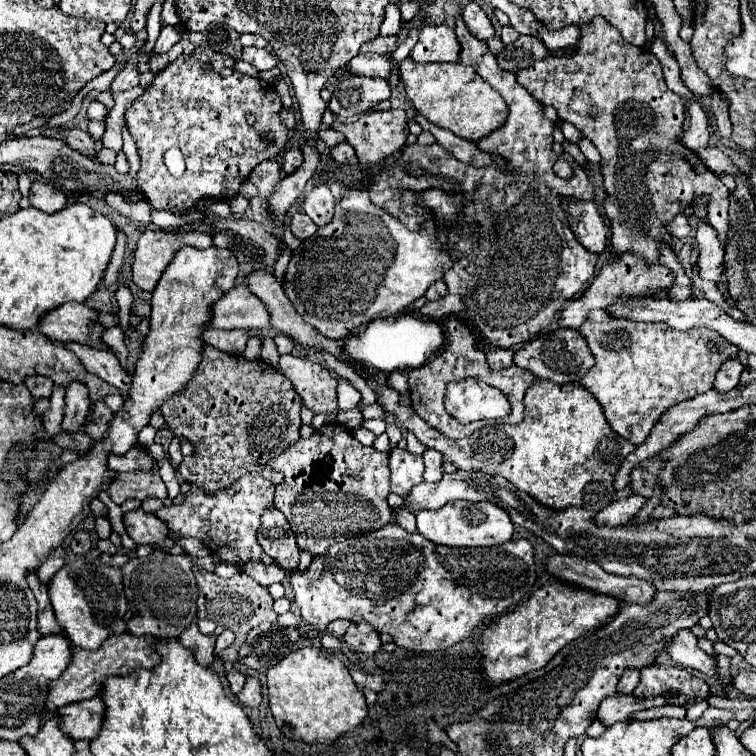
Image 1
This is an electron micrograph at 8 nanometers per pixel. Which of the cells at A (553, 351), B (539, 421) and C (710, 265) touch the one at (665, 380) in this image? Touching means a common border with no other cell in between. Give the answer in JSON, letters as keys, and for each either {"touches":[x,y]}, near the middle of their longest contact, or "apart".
{"A":{"touches":[591,353]},"B":{"touches":[605,416]},"C":"apart"}

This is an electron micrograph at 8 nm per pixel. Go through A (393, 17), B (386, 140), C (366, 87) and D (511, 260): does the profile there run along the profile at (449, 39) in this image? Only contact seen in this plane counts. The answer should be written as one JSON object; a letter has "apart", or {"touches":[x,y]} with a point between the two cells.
{"A":"apart","B":"apart","C":"apart","D":{"touches":[459,43]}}

